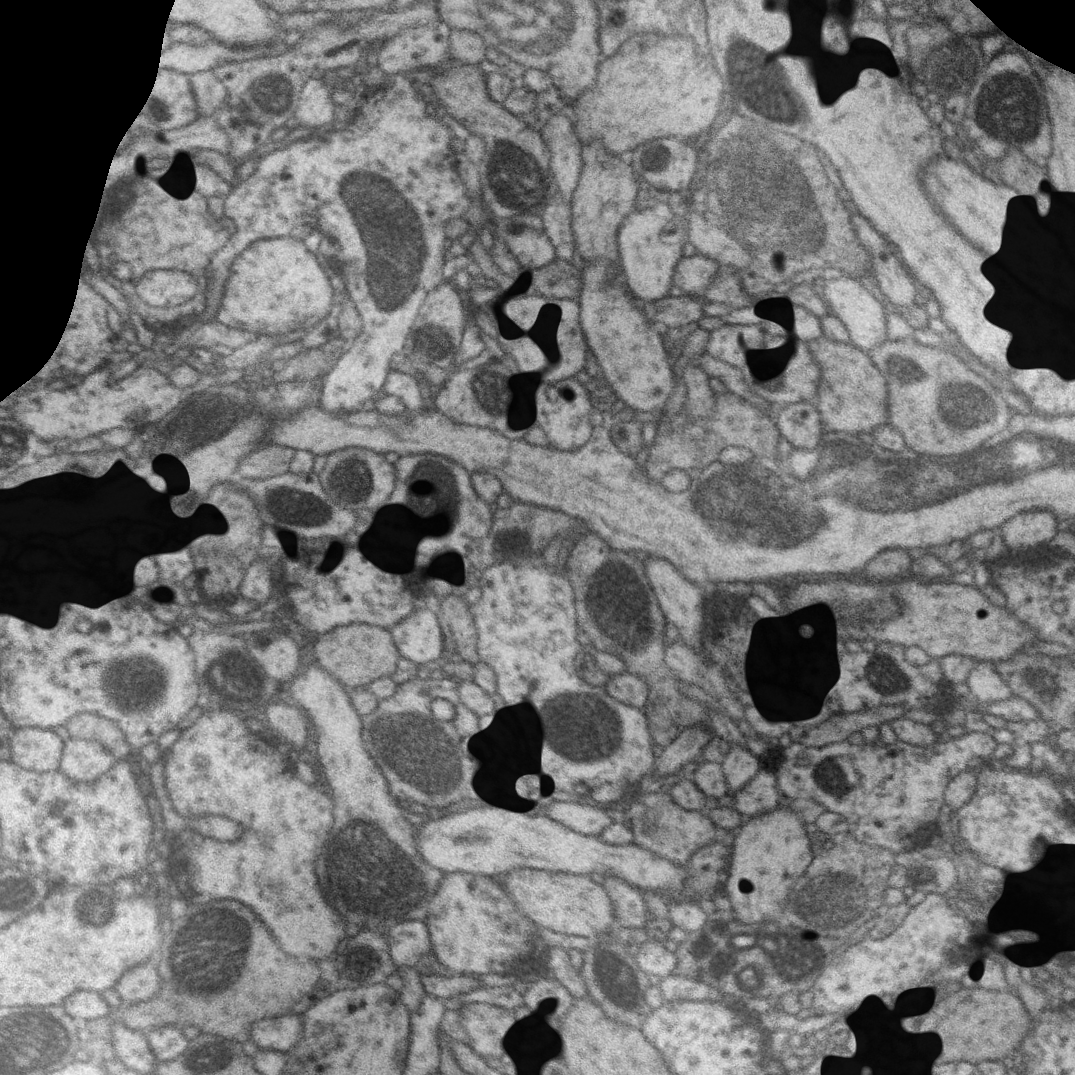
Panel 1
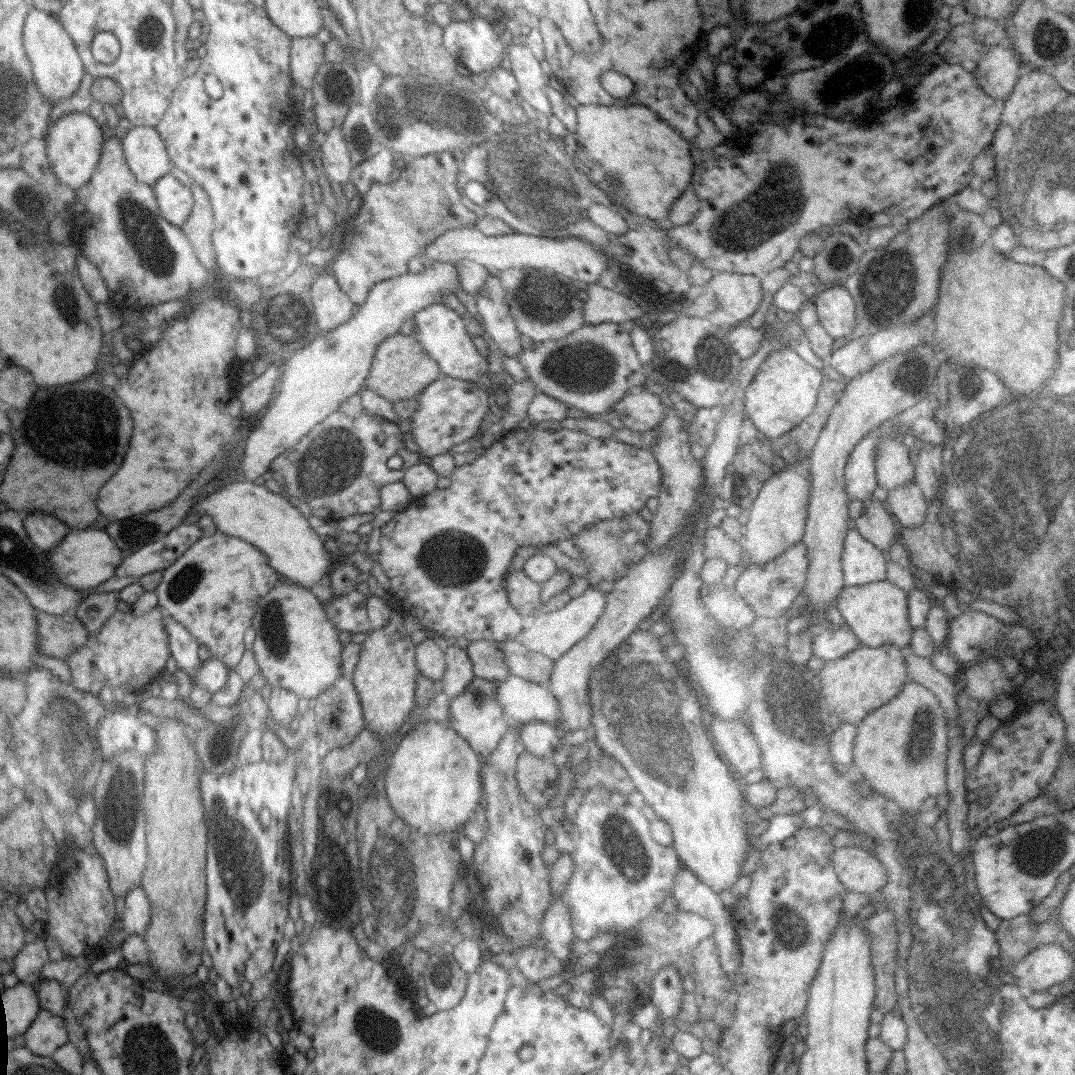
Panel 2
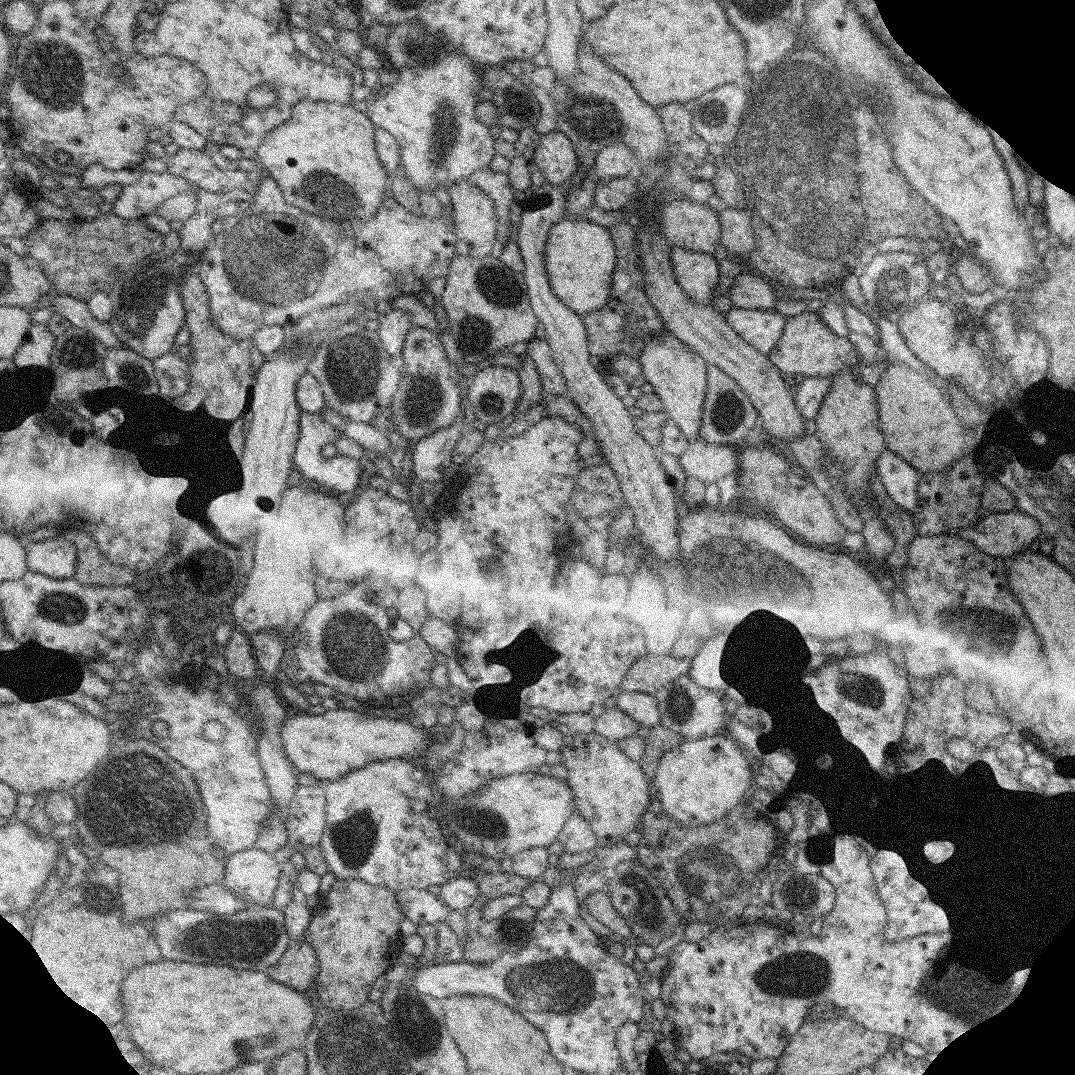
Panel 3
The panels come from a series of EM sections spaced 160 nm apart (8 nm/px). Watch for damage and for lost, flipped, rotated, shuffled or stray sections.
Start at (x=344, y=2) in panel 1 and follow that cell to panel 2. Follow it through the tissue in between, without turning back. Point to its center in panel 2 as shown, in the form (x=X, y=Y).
(x=999, y=70)

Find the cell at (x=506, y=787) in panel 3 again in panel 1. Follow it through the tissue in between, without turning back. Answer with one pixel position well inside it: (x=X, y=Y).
(x=561, y=902)

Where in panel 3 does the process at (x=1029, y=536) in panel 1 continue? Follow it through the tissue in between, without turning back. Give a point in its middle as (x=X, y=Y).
(x=1005, y=534)

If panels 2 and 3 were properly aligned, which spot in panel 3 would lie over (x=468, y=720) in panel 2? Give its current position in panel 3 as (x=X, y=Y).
(x=686, y=730)

